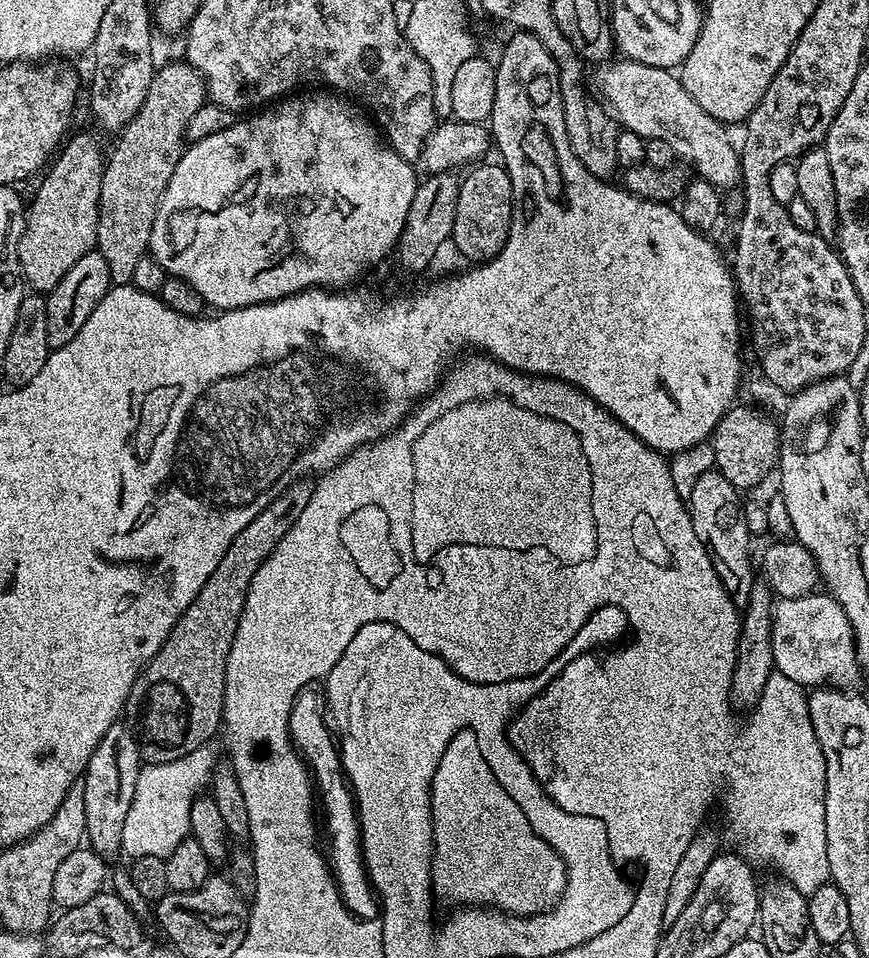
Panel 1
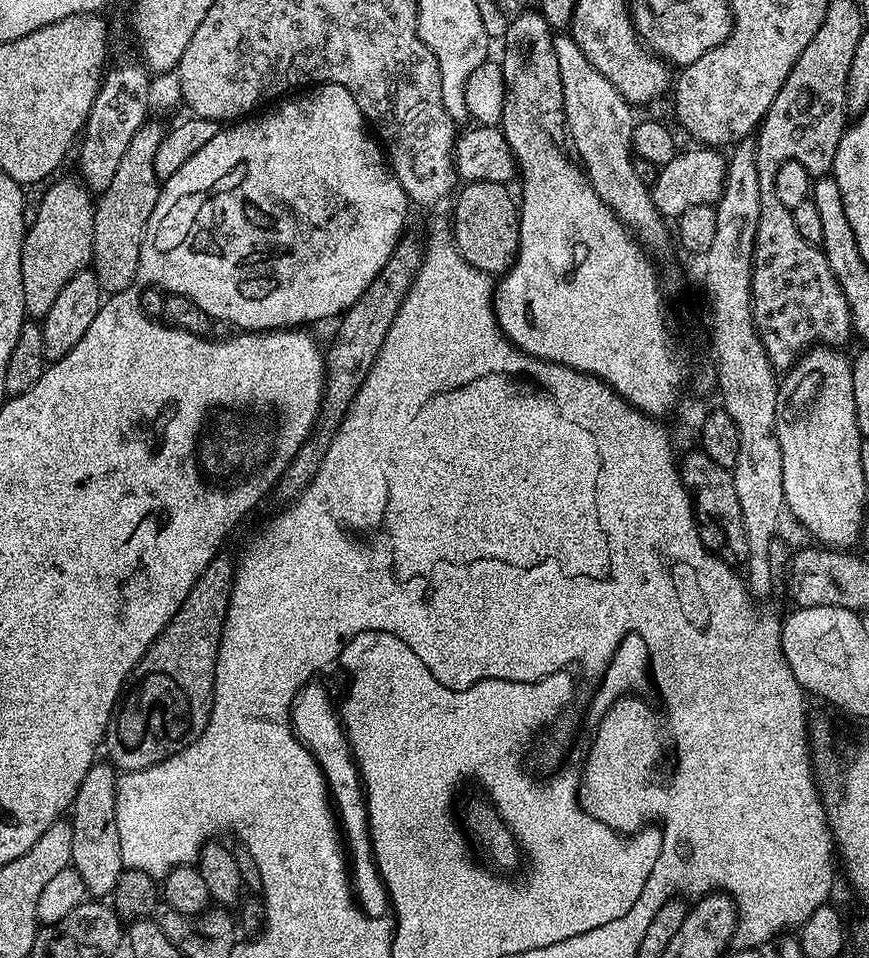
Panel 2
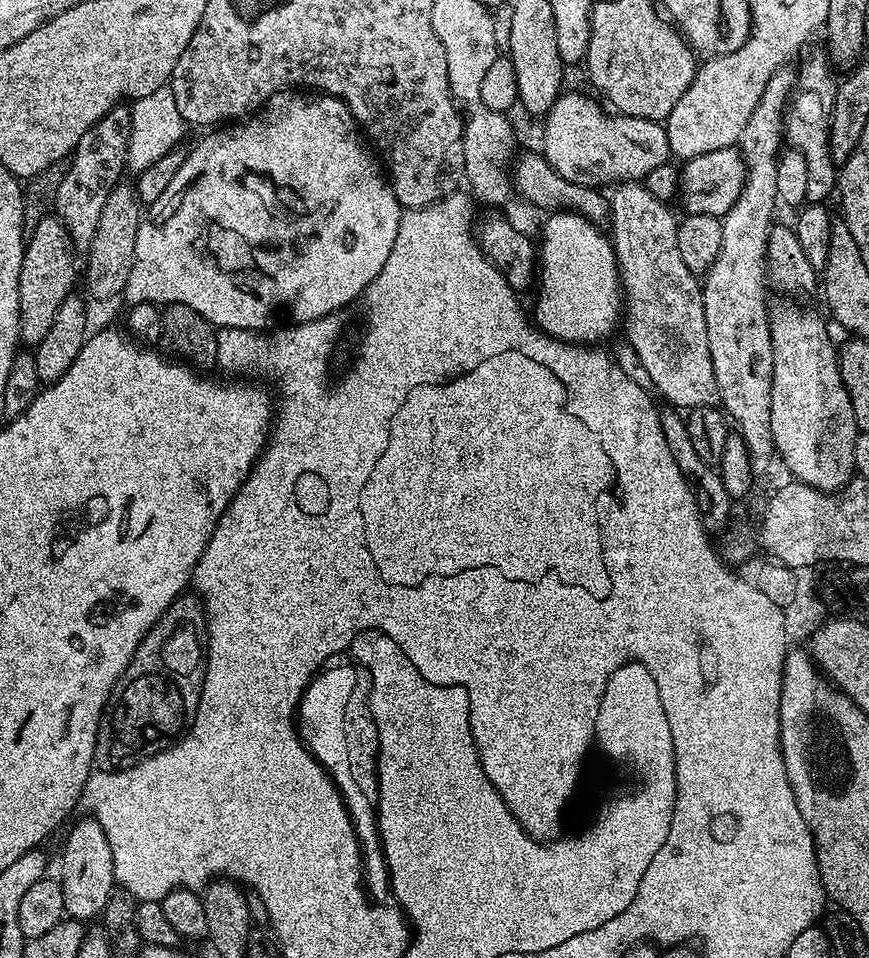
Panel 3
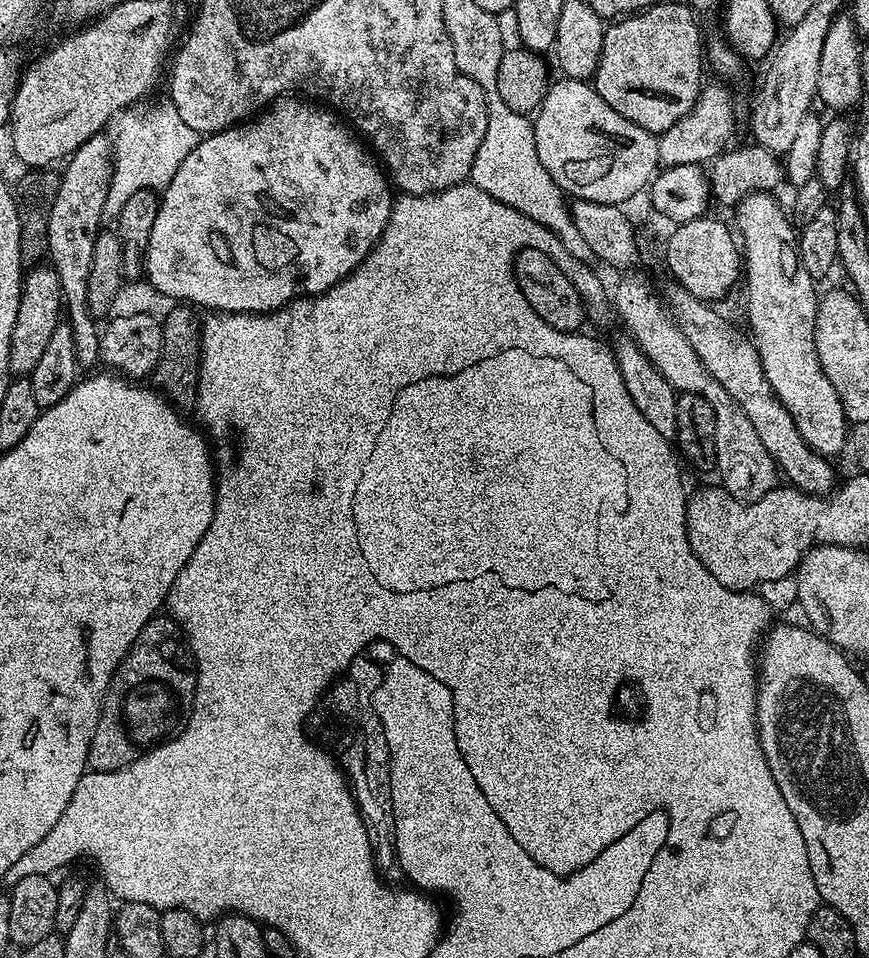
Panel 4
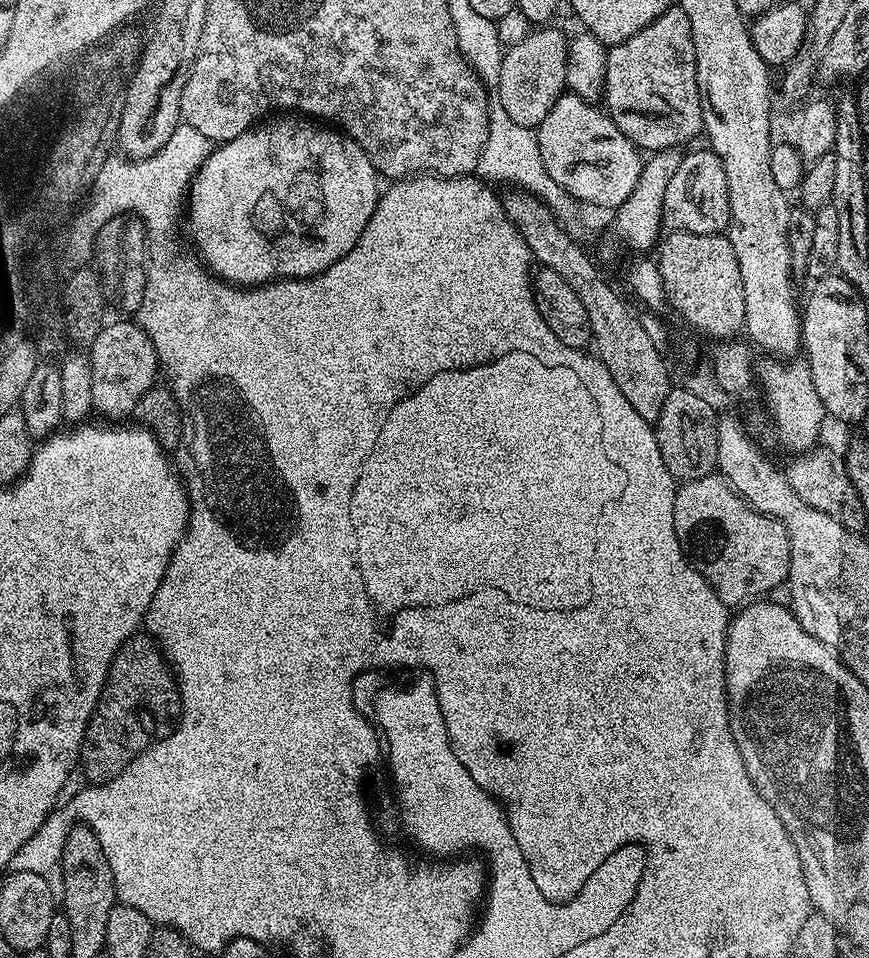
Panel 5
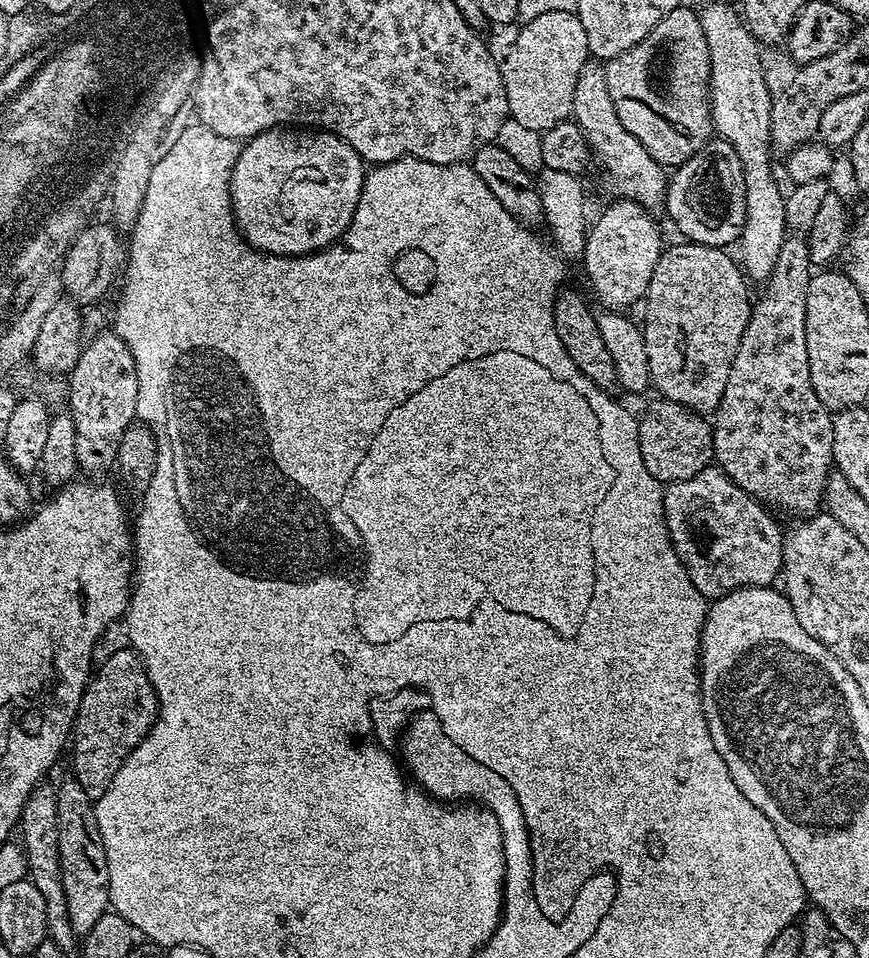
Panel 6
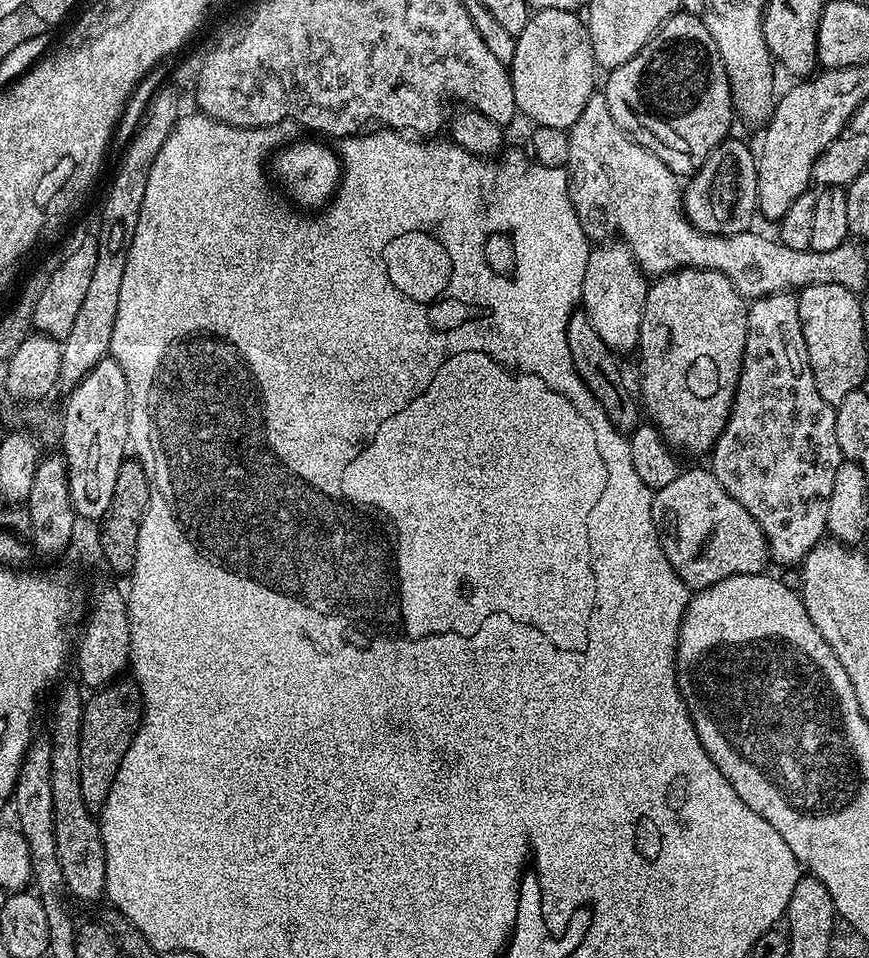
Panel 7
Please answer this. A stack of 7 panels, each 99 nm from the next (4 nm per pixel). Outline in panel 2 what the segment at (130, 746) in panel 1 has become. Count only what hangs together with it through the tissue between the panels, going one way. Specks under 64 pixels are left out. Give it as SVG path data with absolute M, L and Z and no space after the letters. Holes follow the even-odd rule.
M111 763L93 764L86 778L82 778L82 786L78 786L78 794L70 809L70 823L74 834L71 867L84 877L84 884L89 893L96 898L104 898L111 894L125 869L116 821L117 779L117 769Z

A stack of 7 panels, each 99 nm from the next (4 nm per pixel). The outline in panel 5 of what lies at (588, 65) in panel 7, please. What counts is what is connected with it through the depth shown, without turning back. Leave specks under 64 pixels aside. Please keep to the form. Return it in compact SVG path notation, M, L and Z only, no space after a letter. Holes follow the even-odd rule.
M540 26L529 32L517 45L509 47L502 58L495 95L502 102L502 110L523 128L537 129L542 118L550 114L550 106L566 92L569 37L553 26Z

